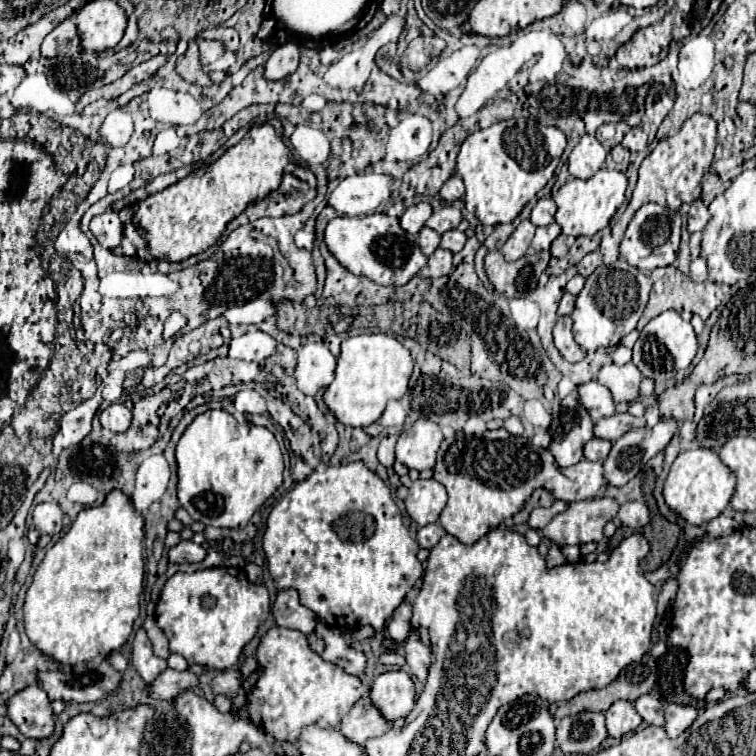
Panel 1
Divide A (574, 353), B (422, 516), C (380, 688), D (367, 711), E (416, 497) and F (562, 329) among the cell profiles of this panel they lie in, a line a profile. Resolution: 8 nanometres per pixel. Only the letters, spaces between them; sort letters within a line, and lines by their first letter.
A F
B E
C
D

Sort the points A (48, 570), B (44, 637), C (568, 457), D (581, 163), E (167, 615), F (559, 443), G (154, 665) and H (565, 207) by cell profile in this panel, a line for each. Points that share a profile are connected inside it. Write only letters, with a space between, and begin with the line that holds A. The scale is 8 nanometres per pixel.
A B
C F
D
E
G
H

